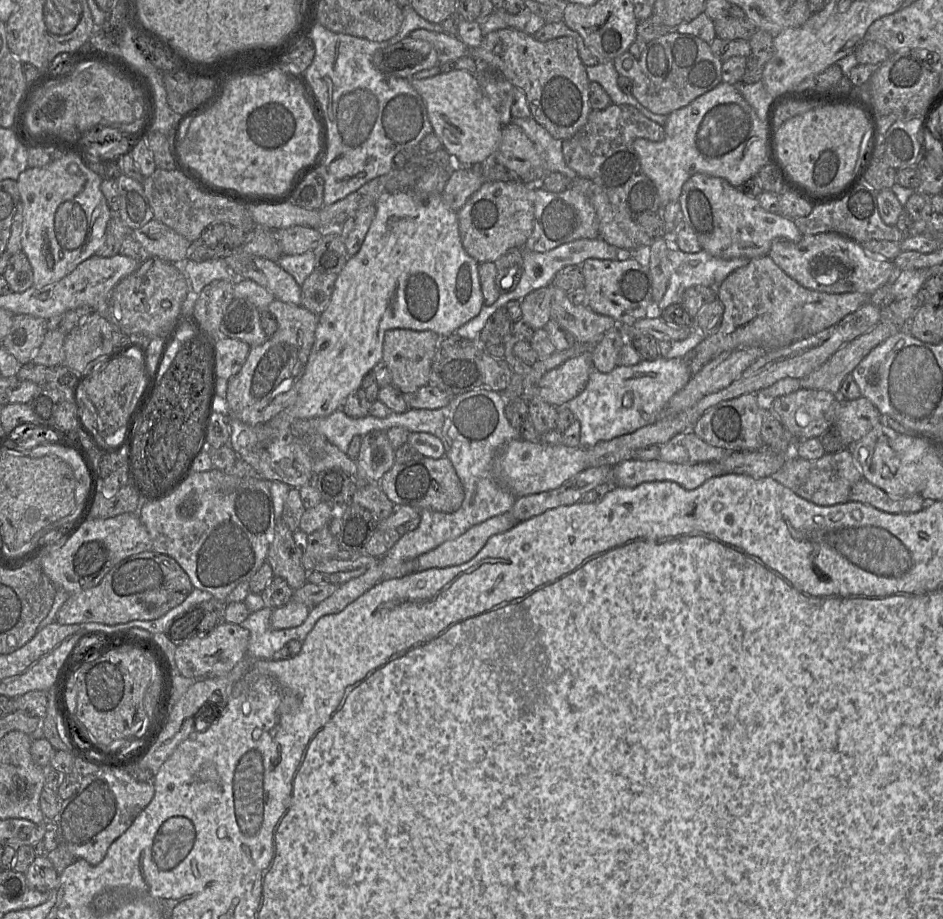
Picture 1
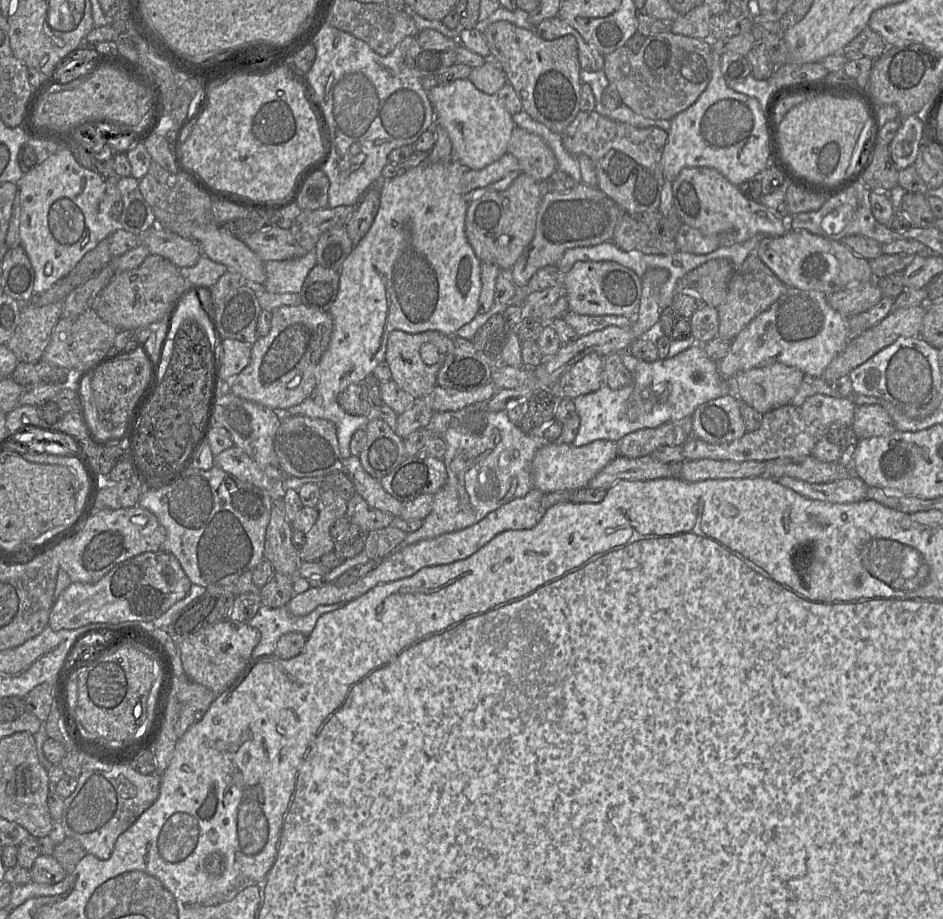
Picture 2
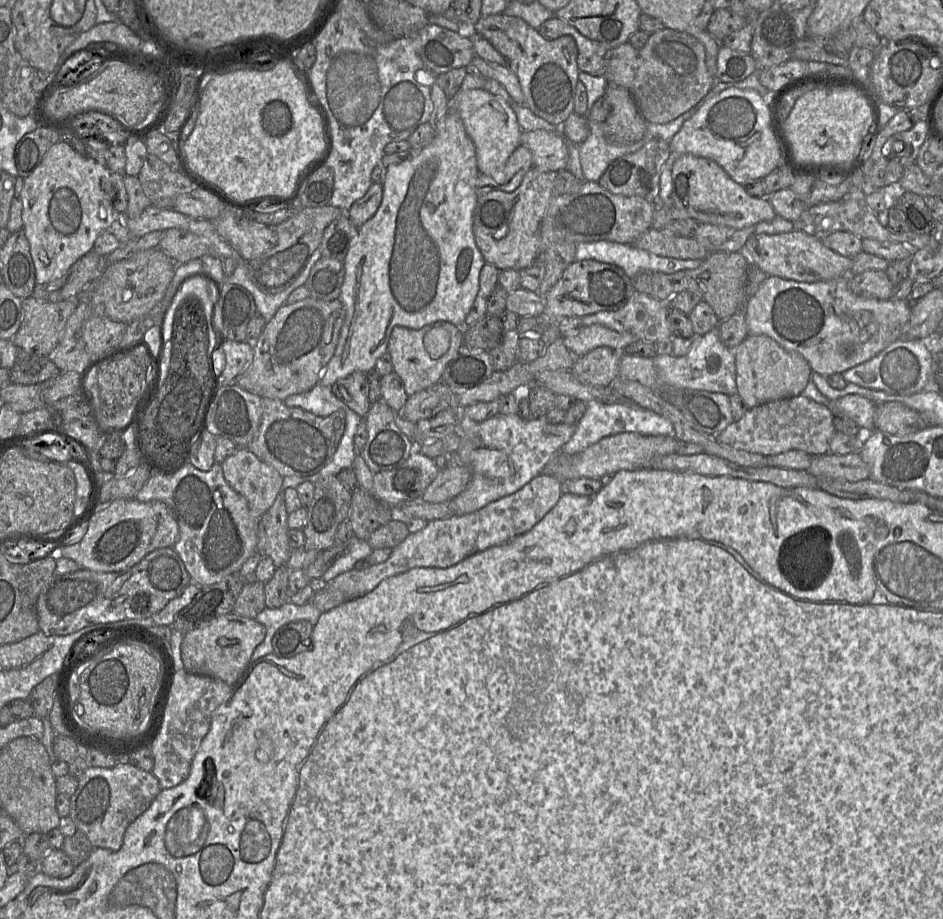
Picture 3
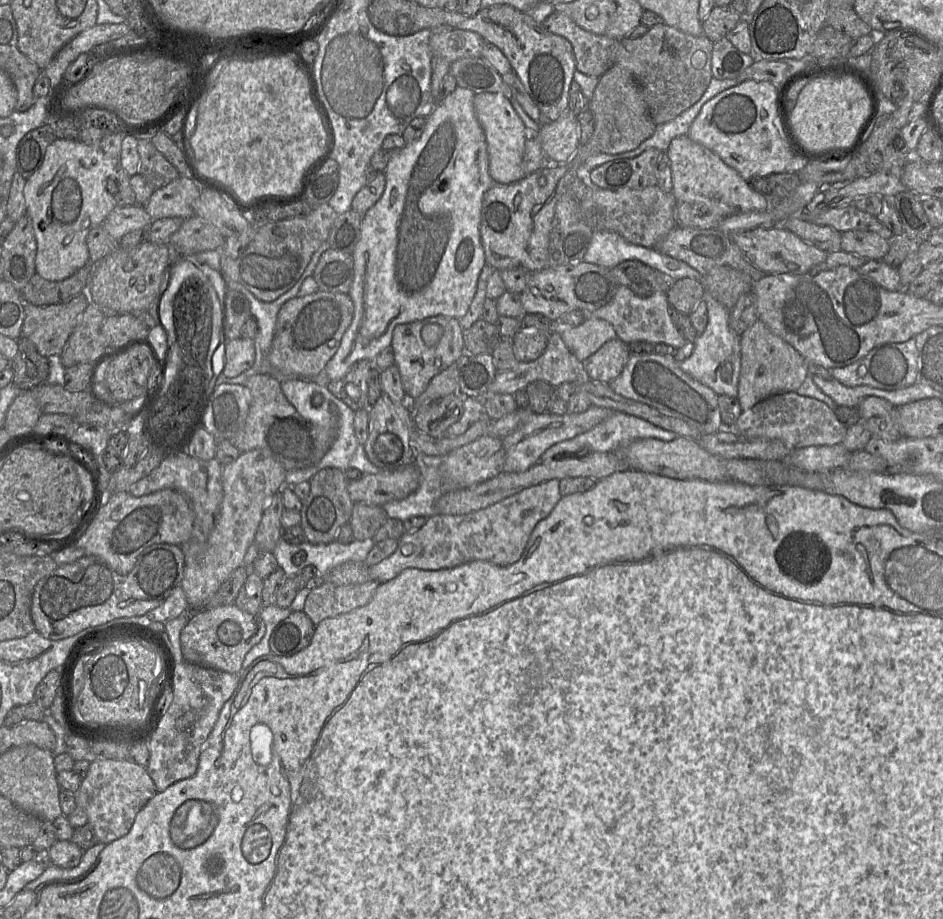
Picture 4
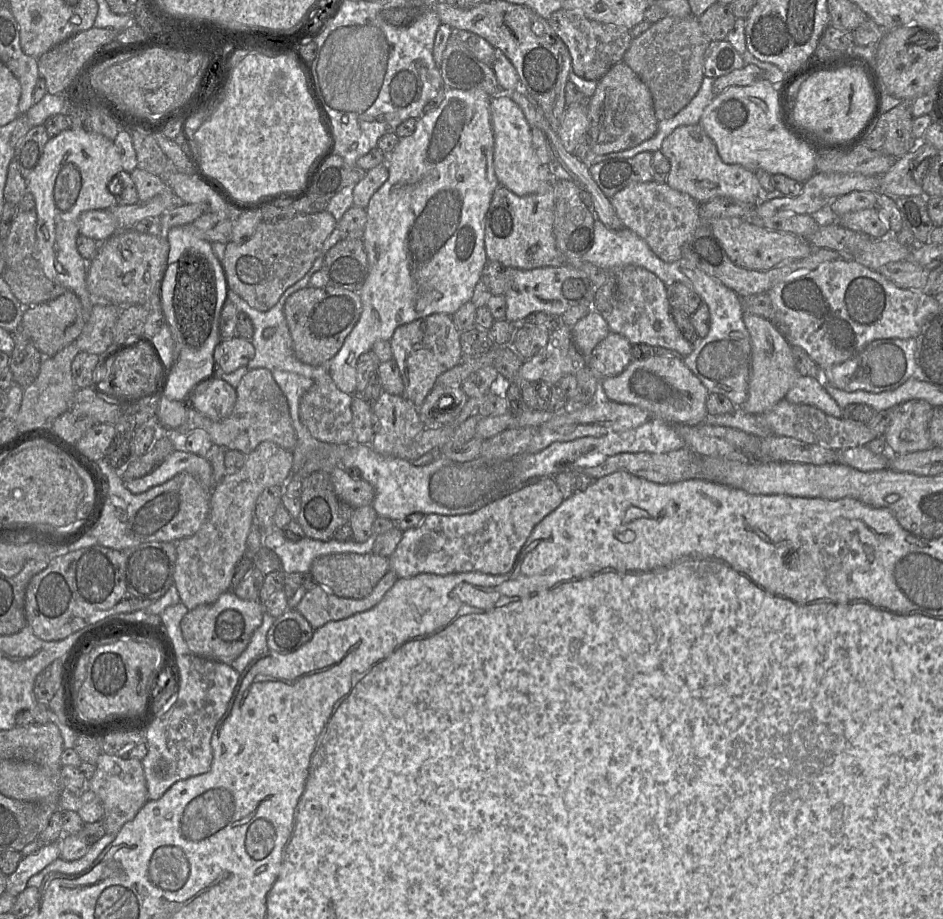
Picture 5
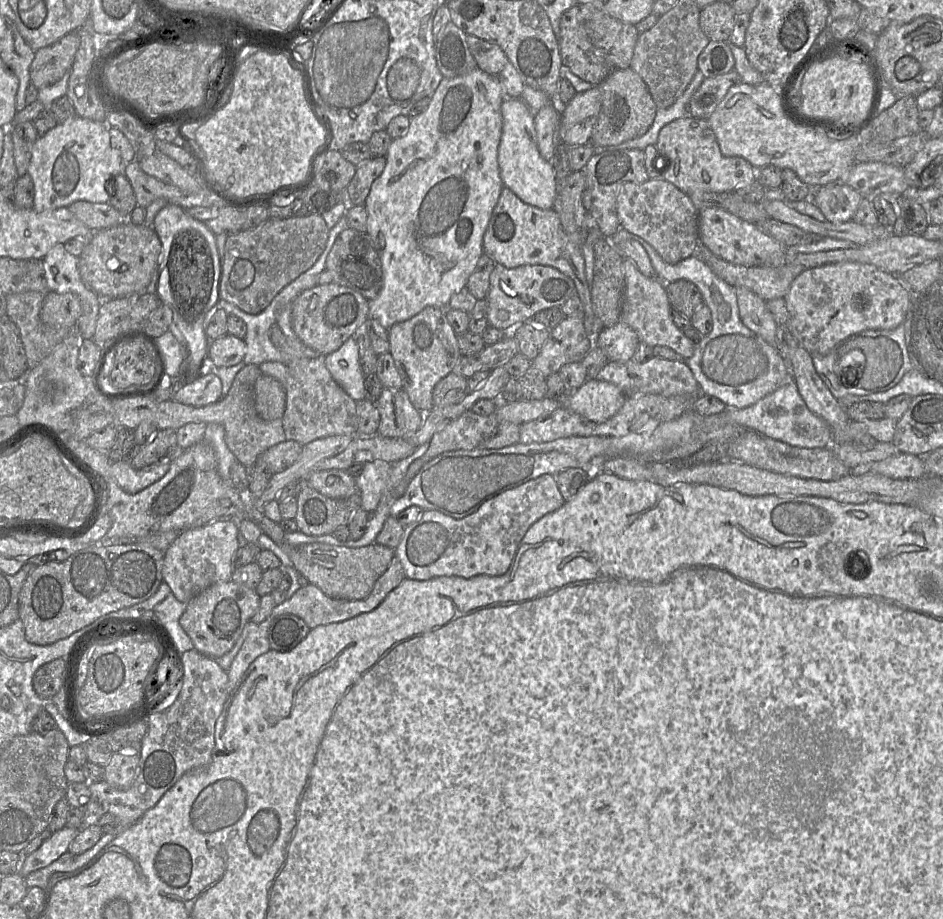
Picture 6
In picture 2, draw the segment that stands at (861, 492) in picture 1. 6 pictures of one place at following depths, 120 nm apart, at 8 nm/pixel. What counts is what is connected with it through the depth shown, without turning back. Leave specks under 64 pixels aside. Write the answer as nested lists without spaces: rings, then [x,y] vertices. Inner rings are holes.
[[[856,475],[827,483],[809,483],[789,476],[782,476],[776,480],[781,485],[812,500],[853,503],[867,499],[868,486]]]

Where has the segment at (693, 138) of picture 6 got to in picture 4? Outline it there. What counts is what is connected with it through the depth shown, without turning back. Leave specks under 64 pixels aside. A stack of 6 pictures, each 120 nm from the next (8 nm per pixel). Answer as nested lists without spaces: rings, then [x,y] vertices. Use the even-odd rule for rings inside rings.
[[[687,135],[673,138],[666,154],[671,163],[672,194],[677,202],[705,205],[722,217],[764,211],[771,205],[764,195],[754,191],[747,181],[726,165],[718,155]]]

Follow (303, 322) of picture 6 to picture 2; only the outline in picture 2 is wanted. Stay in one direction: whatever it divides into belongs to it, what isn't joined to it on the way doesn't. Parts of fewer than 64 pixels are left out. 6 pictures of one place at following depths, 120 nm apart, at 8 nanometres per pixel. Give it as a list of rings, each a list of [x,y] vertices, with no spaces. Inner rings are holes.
[[[304,304],[274,309],[269,332],[251,345],[250,362],[229,382],[230,392],[278,413],[312,397],[318,364],[329,345],[332,330],[333,320],[327,311]]]

